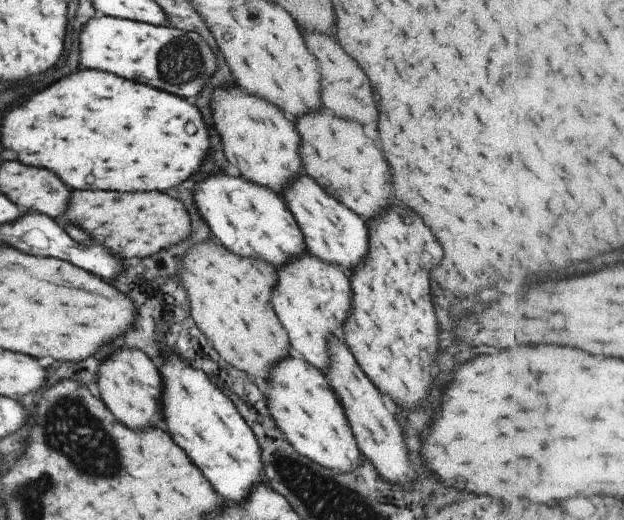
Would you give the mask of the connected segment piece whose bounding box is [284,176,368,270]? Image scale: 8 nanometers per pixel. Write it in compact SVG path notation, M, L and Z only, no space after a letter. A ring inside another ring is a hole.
M300 176L286 192L286 206L294 216L298 228L304 235L307 252L312 256L326 260L328 264L336 264L344 270L358 268L368 256L368 228L356 216L356 212L348 210L348 206L332 200L314 180L308 176Z

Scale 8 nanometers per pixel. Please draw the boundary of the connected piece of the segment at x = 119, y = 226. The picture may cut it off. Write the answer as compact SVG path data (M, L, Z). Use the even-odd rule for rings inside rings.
M74 190L74 196L70 194L68 210L64 212L64 218L68 224L74 224L82 228L98 246L104 246L108 254L112 252L116 258L132 259L144 258L150 254L156 254L158 250L168 250L172 244L184 244L190 234L190 222L188 212L184 210L184 204L170 198L168 194L160 192L132 192L132 194L118 194L118 192L80 192Z

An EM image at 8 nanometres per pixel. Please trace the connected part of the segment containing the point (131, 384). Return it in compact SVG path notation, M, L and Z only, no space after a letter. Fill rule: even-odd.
M118 350L100 366L100 394L102 402L112 410L118 422L134 432L144 432L146 426L156 426L162 420L162 376L158 364L142 350Z

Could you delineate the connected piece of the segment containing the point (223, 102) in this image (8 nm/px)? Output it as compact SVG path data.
M238 88L218 90L212 102L214 124L220 132L226 158L230 160L232 169L254 184L264 188L272 188L276 194L282 194L286 186L302 174L302 158L300 158L300 136L296 126L272 104L266 100L258 100L256 96L242 94Z

